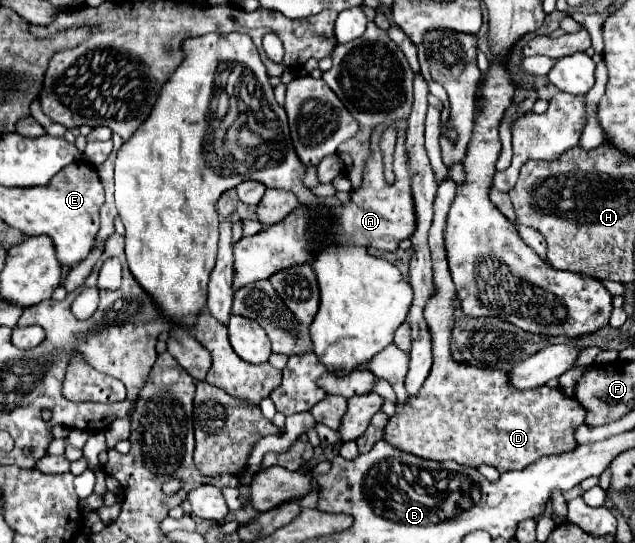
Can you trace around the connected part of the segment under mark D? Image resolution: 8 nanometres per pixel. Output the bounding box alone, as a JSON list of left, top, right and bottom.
[385,178,585,472]

